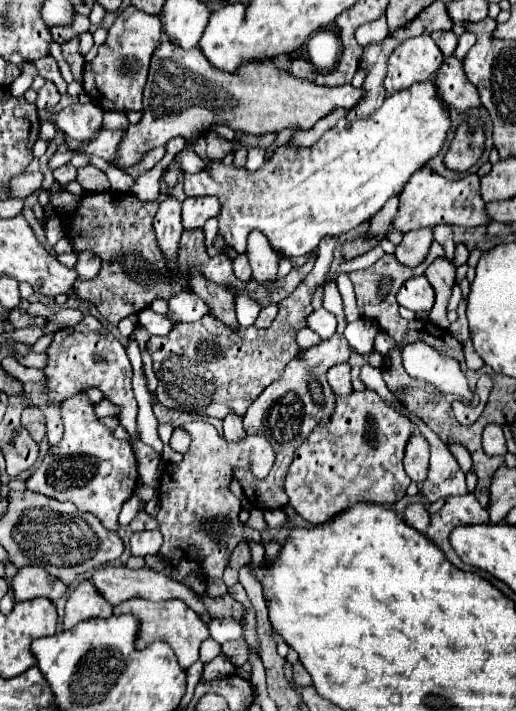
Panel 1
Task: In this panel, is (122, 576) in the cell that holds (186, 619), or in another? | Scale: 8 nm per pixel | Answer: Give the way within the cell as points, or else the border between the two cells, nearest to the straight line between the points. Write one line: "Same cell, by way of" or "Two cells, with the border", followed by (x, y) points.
Two cells, with the border (114, 607), (132, 599), (145, 599), (156, 603), (181, 599), (200, 615)

